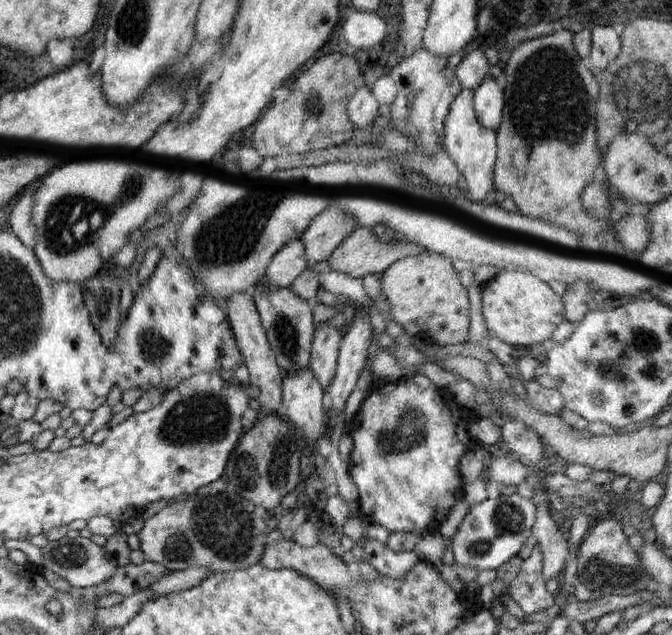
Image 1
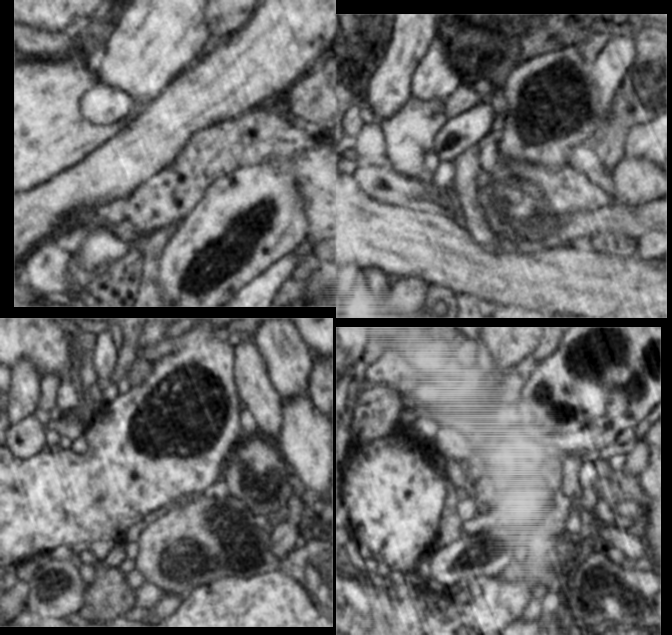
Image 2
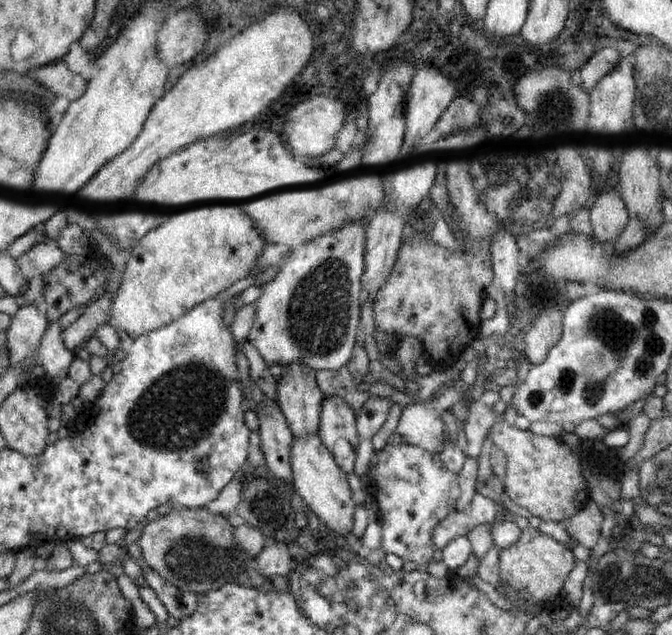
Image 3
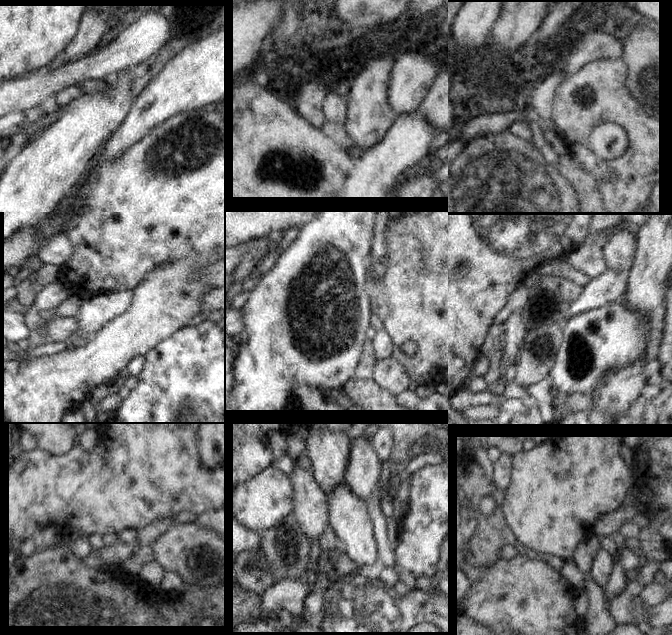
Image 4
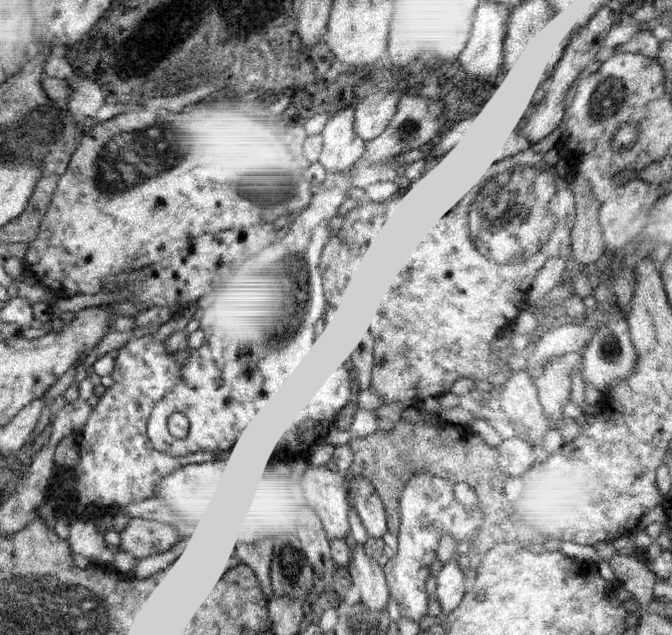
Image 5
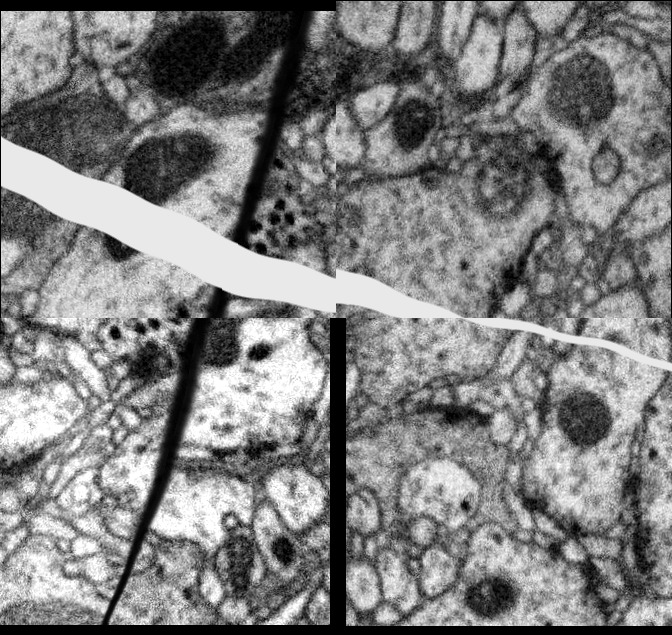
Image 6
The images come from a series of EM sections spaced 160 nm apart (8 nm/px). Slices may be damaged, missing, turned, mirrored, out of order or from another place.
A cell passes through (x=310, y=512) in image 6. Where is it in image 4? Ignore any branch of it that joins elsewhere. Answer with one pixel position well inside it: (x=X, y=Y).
(x=329, y=451)

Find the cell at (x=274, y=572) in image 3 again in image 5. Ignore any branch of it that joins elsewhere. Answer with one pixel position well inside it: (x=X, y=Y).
(x=286, y=615)

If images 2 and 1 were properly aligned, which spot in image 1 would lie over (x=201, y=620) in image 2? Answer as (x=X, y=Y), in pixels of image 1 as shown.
(x=191, y=615)

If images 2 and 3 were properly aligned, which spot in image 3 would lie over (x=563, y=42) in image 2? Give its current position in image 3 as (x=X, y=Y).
(x=571, y=53)

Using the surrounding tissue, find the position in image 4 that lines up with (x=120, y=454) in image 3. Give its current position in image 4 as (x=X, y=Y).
(x=141, y=451)

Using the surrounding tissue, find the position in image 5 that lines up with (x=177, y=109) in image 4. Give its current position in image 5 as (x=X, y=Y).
(x=161, y=110)

